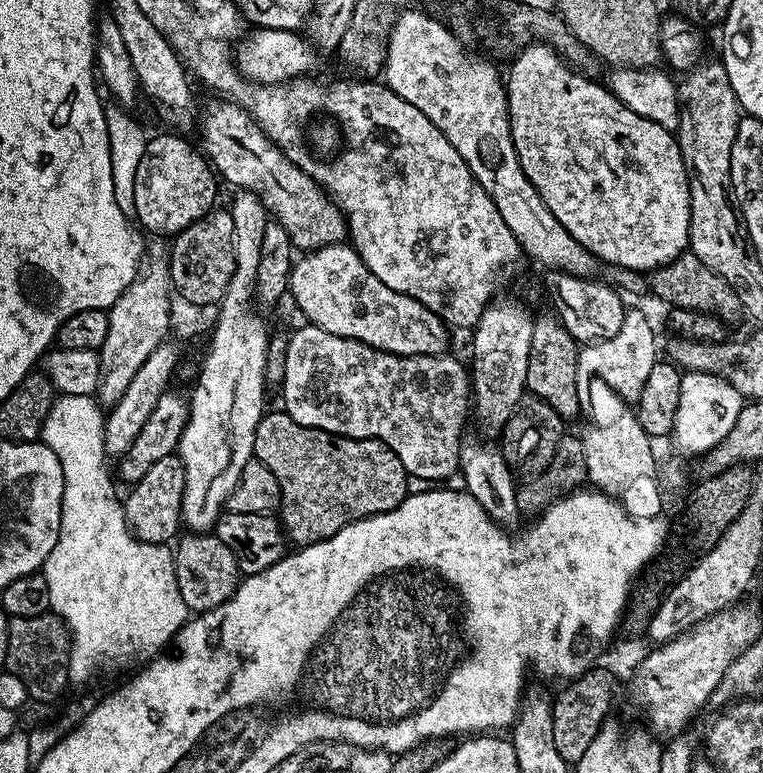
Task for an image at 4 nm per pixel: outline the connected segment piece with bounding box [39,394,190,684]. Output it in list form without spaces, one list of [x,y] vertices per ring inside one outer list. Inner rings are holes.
[[[70,394],[66,397],[68,404],[73,404],[76,408],[71,408],[68,404],[56,402],[53,404],[49,413],[46,414],[44,424],[41,426],[39,439],[62,462],[62,474],[64,475],[64,493],[62,494],[62,514],[60,515],[60,533],[58,542],[54,542],[54,550],[44,559],[42,574],[46,578],[46,586],[50,586],[51,611],[59,616],[65,624],[68,625],[69,633],[72,637],[72,656],[68,660],[68,678],[69,681],[84,684],[92,676],[92,671],[99,666],[103,660],[124,660],[127,656],[136,656],[139,652],[148,652],[151,648],[160,648],[163,644],[171,645],[175,641],[176,633],[188,623],[190,619],[190,610],[186,602],[182,602],[182,594],[178,590],[176,581],[176,562],[174,552],[171,547],[162,544],[146,544],[142,540],[136,539],[132,535],[132,530],[128,526],[128,520],[124,517],[124,505],[121,497],[116,497],[116,488],[112,485],[112,476],[108,473],[109,457],[104,451],[104,421],[105,417],[98,409],[92,408],[98,404],[95,395],[83,396],[82,394]]]

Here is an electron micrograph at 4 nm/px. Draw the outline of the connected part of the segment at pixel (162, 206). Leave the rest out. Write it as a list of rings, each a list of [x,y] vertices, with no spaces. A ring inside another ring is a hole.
[[[153,135],[148,141],[146,156],[138,166],[138,178],[134,182],[135,219],[145,233],[157,232],[164,236],[167,232],[180,232],[213,211],[216,184],[218,180],[209,161],[203,155],[200,157],[182,137]]]

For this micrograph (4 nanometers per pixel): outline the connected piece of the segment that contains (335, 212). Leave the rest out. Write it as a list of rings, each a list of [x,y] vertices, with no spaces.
[[[216,98],[213,101],[204,112],[204,140],[208,143],[207,157],[218,173],[219,179],[223,183],[225,180],[226,183],[233,184],[233,189],[255,193],[269,213],[284,227],[286,234],[290,234],[293,249],[315,250],[325,248],[327,244],[341,243],[348,236],[348,222],[344,219],[344,213],[340,211],[340,205],[331,195],[316,184],[314,178],[310,178],[301,168],[294,166],[290,158],[286,158],[286,154],[280,151],[260,129],[260,123],[248,109],[223,98]]]

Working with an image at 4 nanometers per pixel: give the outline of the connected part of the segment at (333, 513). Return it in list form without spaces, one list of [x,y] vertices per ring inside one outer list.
[[[283,410],[270,412],[264,414],[257,424],[257,432],[252,450],[255,459],[262,461],[270,470],[270,474],[274,474],[274,478],[278,478],[280,508],[282,509],[282,513],[284,512],[284,516],[282,515],[282,524],[286,529],[287,539],[291,543],[293,540],[296,546],[317,544],[319,540],[328,540],[334,534],[338,534],[338,530],[342,530],[346,525],[354,523],[355,520],[367,520],[368,517],[376,516],[379,512],[393,512],[402,503],[404,497],[409,495],[410,488],[408,488],[408,483],[410,483],[410,477],[405,472],[402,462],[384,445],[383,440],[353,440],[346,436],[333,436],[331,432],[322,432],[318,428],[307,428],[298,422],[294,422],[294,418],[290,418],[287,412]]]

